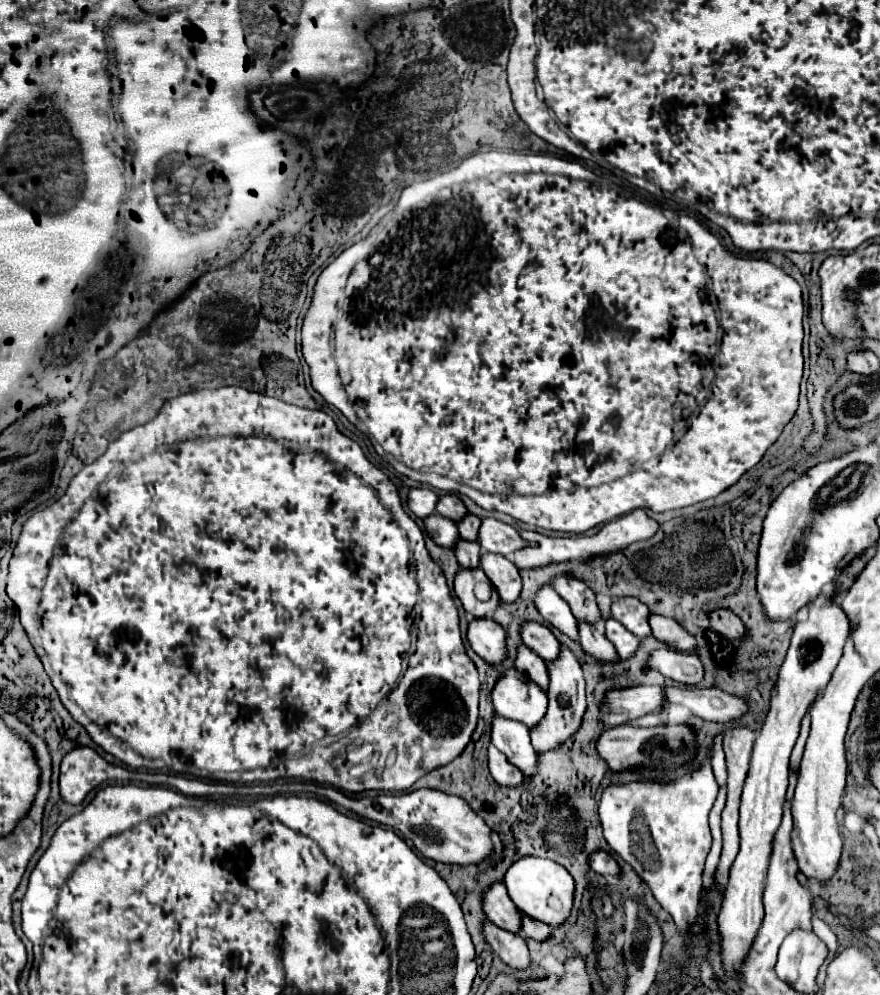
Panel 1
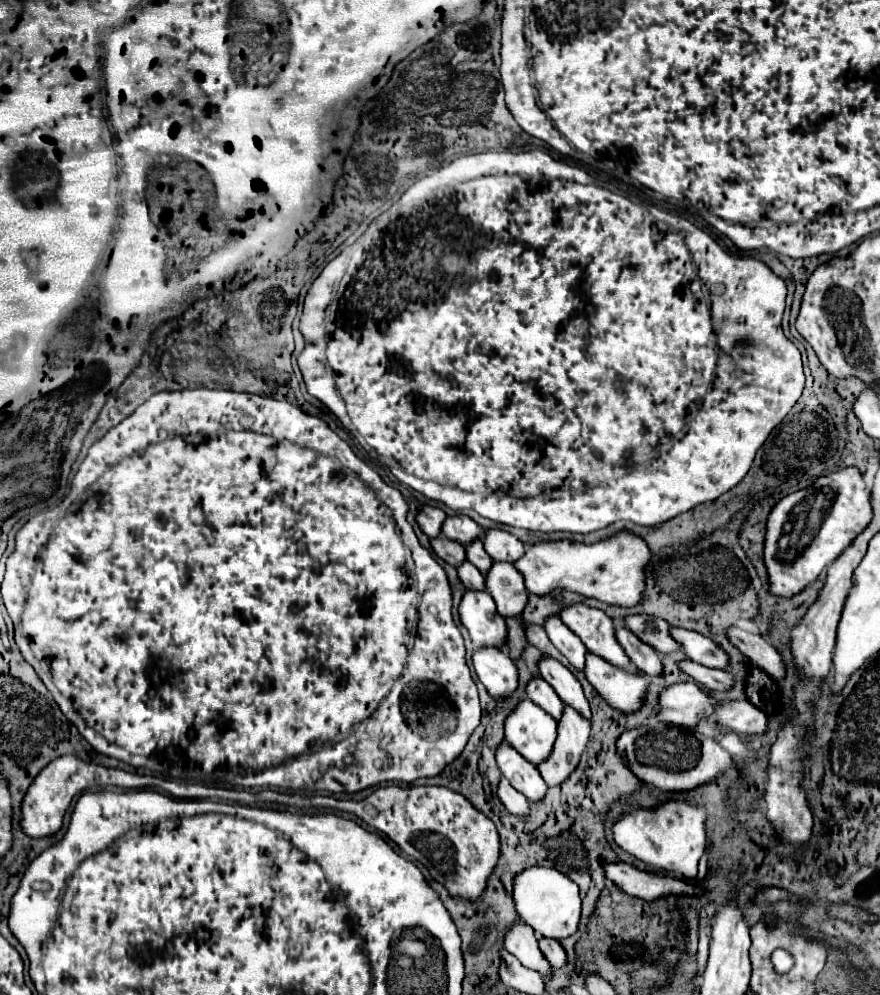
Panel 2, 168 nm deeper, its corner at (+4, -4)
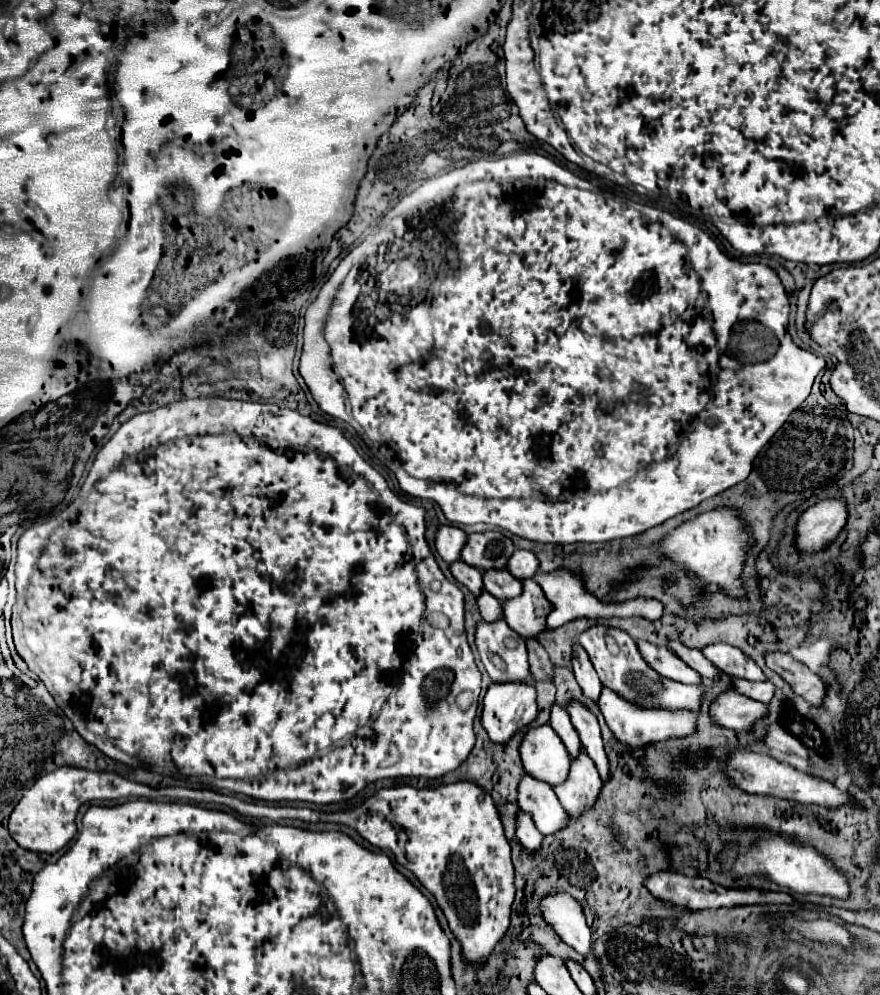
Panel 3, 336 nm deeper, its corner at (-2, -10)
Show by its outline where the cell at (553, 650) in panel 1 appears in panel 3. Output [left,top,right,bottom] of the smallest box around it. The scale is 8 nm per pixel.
[568,702,610,782]

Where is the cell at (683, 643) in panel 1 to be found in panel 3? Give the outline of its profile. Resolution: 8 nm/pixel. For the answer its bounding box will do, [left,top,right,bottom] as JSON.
[702,644,766,680]

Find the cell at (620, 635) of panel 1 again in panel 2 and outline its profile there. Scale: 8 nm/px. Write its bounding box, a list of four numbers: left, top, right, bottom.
[616,626,662,676]

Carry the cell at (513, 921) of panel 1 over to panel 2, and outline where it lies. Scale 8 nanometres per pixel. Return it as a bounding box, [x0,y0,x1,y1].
[504,924,550,974]

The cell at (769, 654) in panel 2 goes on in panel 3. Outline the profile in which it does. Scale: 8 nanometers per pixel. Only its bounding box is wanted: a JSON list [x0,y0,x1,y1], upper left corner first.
[778,654,828,706]

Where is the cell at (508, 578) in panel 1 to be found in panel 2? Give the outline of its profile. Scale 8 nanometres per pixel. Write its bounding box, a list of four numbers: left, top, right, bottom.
[486,562,528,616]

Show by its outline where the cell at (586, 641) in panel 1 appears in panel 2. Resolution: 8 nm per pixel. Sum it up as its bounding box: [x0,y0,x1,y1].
[584,652,648,712]

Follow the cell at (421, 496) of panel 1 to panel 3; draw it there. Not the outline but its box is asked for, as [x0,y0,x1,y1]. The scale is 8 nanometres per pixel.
[436,526,468,564]

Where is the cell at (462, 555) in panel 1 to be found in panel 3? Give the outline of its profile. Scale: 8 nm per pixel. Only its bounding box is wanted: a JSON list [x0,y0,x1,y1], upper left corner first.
[478,590,502,624]

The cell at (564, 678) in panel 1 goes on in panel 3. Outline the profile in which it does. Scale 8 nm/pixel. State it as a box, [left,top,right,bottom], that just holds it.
[554,748,604,818]

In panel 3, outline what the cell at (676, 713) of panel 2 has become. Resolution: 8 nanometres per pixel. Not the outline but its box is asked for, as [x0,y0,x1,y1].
[710,690,768,732]

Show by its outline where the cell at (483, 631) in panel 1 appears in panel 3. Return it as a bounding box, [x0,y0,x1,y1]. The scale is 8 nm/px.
[482,684,536,744]

